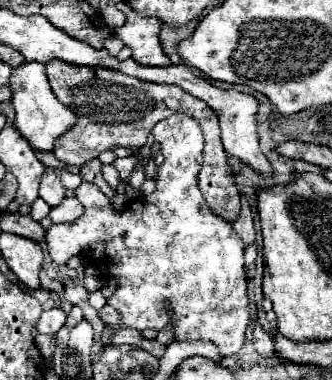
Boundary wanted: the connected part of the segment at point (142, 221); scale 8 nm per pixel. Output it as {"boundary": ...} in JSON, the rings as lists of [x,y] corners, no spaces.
{"boundary":[[[174,114],[160,120],[152,130],[154,140],[160,144],[164,162],[158,166],[156,189],[150,196],[134,198],[124,212],[114,210],[112,202],[92,182],[82,182],[75,190],[77,199],[84,204],[84,216],[70,222],[70,232],[46,238],[50,258],[56,264],[66,264],[72,256],[84,256],[94,262],[98,272],[116,282],[114,294],[108,304],[122,316],[122,328],[134,330],[162,330],[180,320],[180,342],[210,340],[220,350],[220,356],[232,356],[244,344],[244,330],[248,326],[248,296],[244,274],[244,244],[232,230],[232,224],[218,220],[198,190],[198,168],[202,166],[204,136],[200,124],[186,116]]]}

